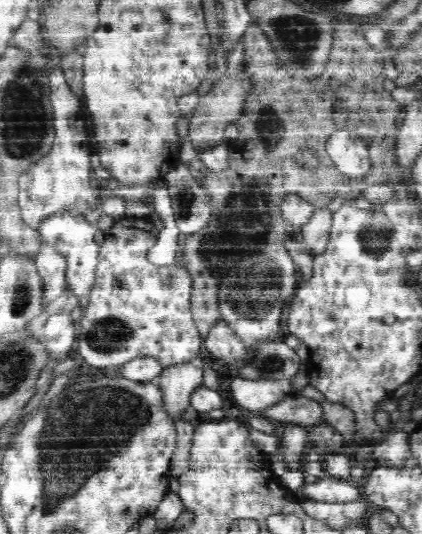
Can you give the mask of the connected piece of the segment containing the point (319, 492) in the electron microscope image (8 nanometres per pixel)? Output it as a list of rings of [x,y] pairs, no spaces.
[[[321,477],[317,482],[302,485],[303,499],[327,503],[349,503],[363,497],[361,490],[341,478]]]

